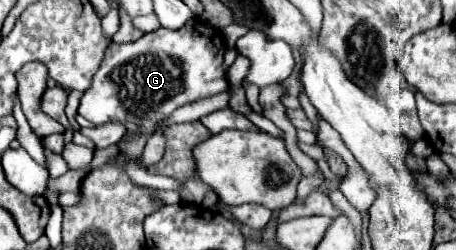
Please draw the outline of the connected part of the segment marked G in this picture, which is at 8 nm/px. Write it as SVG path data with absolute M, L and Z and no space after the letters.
M189 20L181 30L159 28L135 42L111 44L77 112L93 124L121 122L131 132L153 130L173 110L227 90L225 70L221 68L223 54L221 30L215 32L213 26L199 20Z

